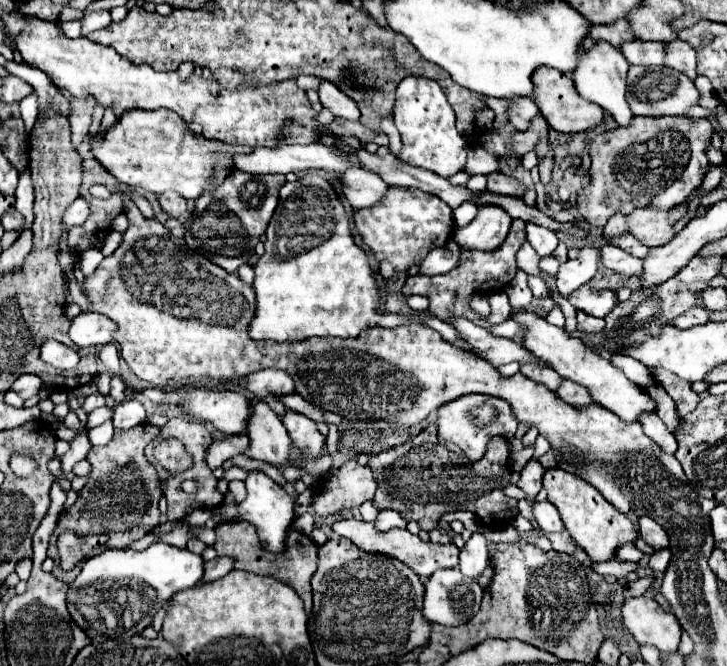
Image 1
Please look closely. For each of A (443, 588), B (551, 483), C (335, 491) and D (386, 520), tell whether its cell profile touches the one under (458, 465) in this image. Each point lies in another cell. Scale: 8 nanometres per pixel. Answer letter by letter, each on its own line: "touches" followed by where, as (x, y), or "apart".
A: apart
B: apart
C: touches (371, 468)
D: touches (400, 514)

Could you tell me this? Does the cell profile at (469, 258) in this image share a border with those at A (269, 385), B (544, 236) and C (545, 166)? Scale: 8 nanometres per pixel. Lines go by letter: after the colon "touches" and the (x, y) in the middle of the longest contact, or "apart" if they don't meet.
A: apart
B: touches (525, 232)
C: apart

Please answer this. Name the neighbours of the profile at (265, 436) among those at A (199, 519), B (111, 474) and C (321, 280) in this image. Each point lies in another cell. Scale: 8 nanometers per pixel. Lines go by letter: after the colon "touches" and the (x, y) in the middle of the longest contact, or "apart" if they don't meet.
A: apart
B: apart
C: apart

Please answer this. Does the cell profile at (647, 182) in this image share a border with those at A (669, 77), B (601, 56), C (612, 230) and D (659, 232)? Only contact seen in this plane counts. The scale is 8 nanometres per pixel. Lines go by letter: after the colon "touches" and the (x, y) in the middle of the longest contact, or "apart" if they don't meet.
A: touches (658, 117)
B: touches (627, 125)
C: touches (613, 215)
D: touches (647, 207)

